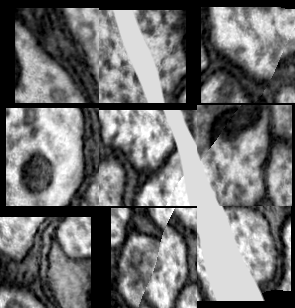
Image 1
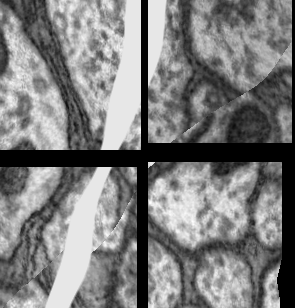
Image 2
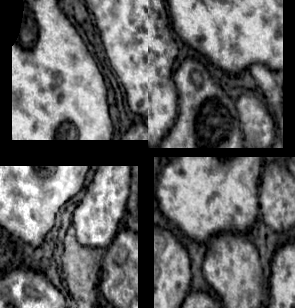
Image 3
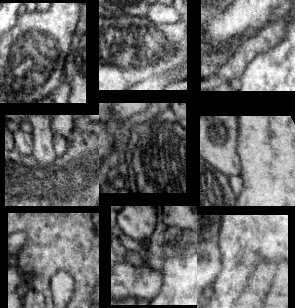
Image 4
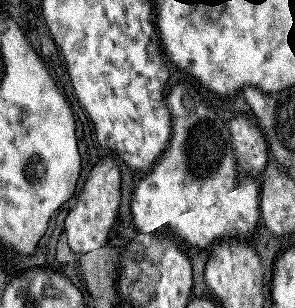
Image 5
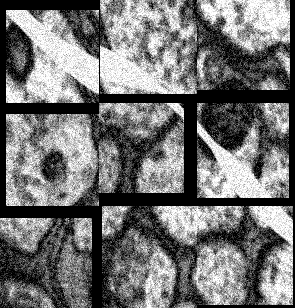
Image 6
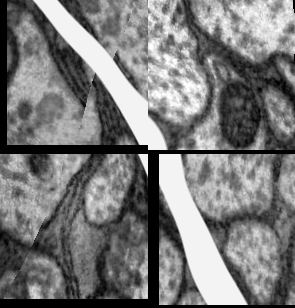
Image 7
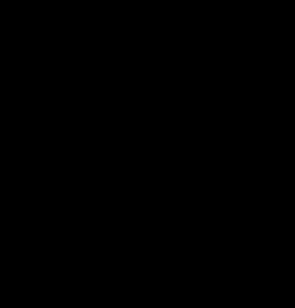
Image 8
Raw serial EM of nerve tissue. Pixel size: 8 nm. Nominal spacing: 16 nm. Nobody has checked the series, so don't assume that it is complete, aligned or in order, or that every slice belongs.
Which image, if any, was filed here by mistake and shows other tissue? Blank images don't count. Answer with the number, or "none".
4

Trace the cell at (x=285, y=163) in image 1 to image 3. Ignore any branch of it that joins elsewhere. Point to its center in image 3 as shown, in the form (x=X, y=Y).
(x=281, y=200)

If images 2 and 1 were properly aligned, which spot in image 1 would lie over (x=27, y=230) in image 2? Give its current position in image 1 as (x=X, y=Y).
(x=41, y=231)

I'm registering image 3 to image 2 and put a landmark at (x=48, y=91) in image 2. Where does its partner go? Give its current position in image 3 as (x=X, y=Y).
(x=83, y=64)

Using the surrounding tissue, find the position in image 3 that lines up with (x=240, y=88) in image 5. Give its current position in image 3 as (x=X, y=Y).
(x=248, y=67)

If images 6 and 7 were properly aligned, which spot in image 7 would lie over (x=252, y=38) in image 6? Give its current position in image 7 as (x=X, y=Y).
(x=251, y=46)

